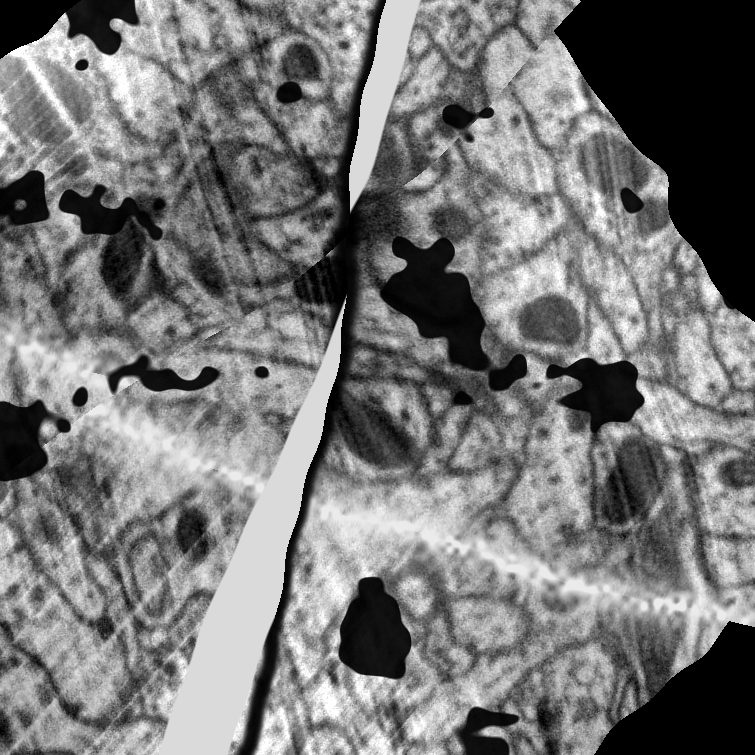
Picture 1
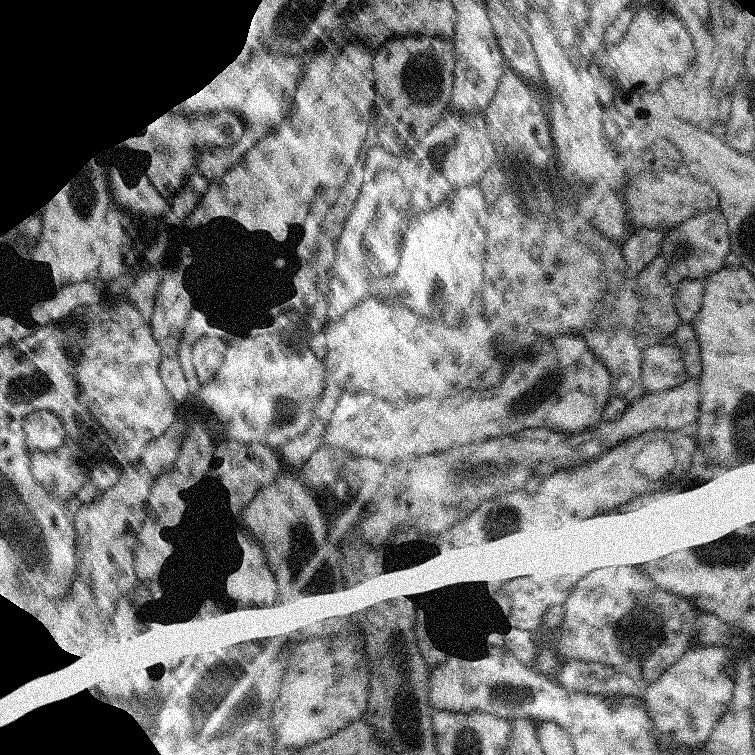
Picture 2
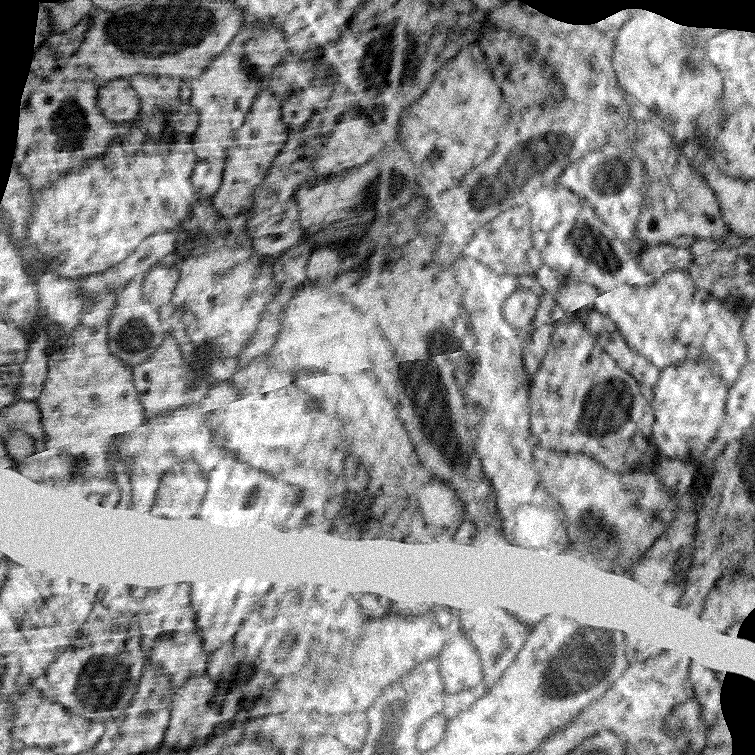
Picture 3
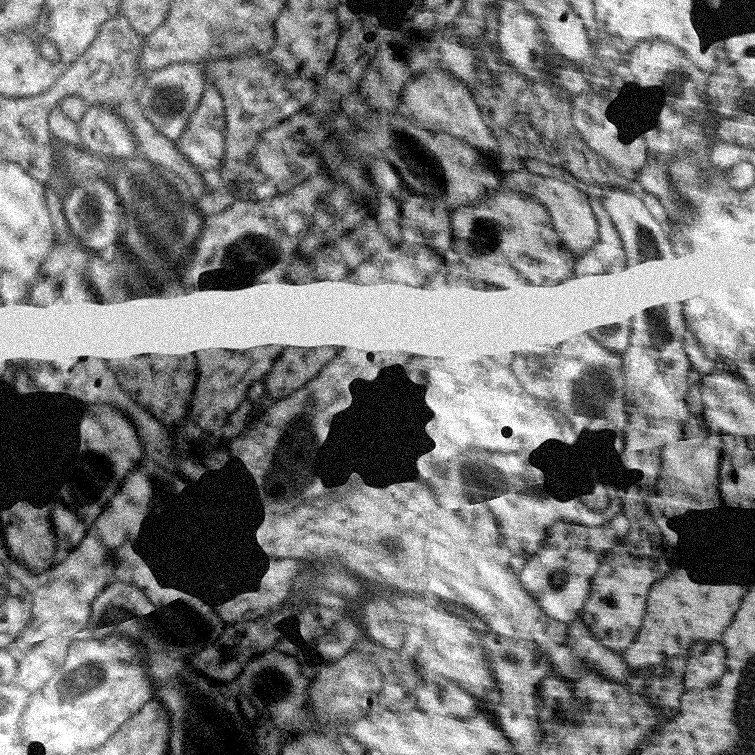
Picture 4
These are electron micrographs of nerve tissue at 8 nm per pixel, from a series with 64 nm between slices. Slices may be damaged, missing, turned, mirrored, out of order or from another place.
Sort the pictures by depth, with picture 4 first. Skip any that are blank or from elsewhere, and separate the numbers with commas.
4, 1, 2, 3

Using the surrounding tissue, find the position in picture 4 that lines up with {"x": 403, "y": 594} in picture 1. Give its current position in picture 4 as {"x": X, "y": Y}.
{"x": 402, "y": 618}

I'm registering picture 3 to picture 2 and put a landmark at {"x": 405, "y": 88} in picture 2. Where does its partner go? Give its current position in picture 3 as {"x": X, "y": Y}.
{"x": 95, "y": 666}

